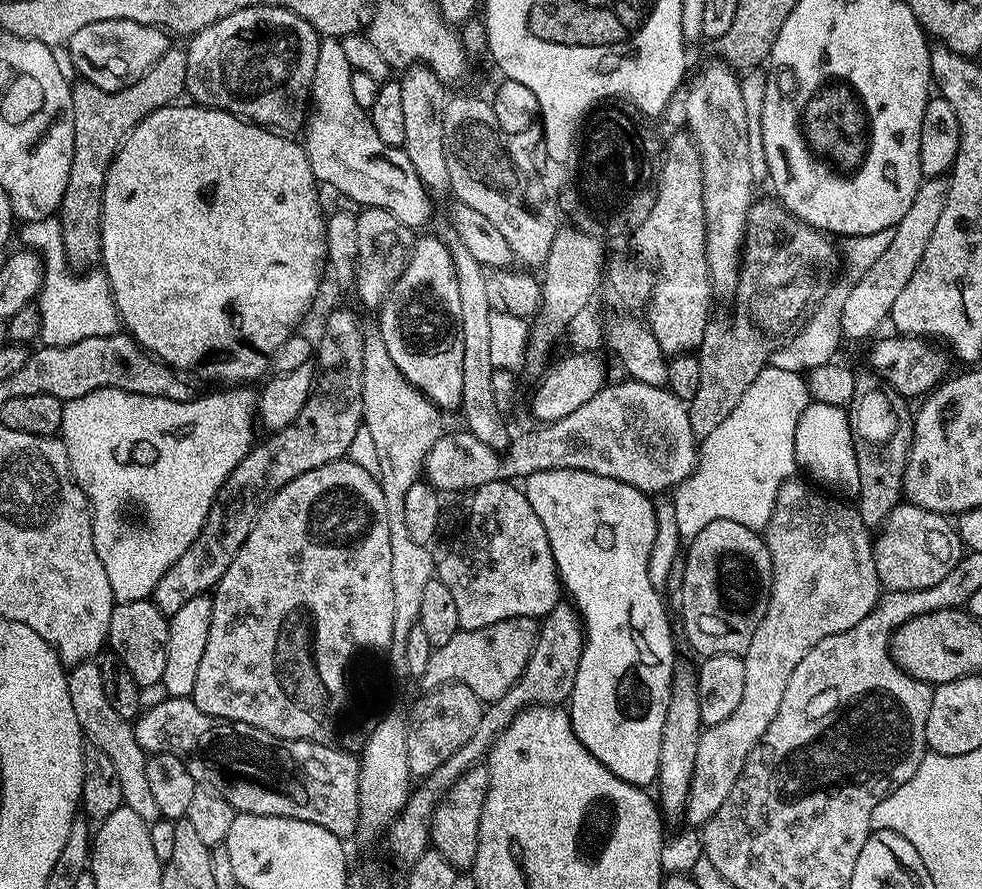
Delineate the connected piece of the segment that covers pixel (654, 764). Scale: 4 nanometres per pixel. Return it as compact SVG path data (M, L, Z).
M551 468L545 472L535 472L526 477L522 484L522 491L527 496L534 514L542 522L546 530L546 538L550 542L550 550L556 563L556 571L560 577L560 583L565 589L572 588L572 600L580 611L579 619L582 621L582 632L588 637L583 637L580 649L580 661L574 678L574 686L570 697L570 715L572 718L572 729L576 739L582 742L582 746L594 758L614 773L618 778L637 786L648 786L657 779L659 770L659 748L662 746L663 723L666 722L668 704L671 702L672 670L673 664L677 662L678 656L674 651L672 639L672 620L664 609L664 600L656 593L652 585L653 573L648 571L648 562L653 555L652 546L656 537L656 510L649 493L640 492L634 486L626 482L618 482L614 478L606 478L602 474L583 472L573 468Z

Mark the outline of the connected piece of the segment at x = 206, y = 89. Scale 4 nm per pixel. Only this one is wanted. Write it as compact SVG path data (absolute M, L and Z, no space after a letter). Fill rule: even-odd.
M264 2L259 8L238 10L191 37L189 44L192 45L186 48L188 65L184 87L187 95L192 95L197 105L233 112L238 117L251 120L253 124L267 126L281 134L299 133L305 127L310 111L321 39L320 33L310 26L310 22L289 8L271 8Z

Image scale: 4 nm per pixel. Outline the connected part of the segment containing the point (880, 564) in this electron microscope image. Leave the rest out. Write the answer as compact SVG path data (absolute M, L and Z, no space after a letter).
M902 502L888 515L874 542L874 559L878 578L885 589L893 592L917 592L938 586L962 555L957 529L945 515L931 512L917 504Z

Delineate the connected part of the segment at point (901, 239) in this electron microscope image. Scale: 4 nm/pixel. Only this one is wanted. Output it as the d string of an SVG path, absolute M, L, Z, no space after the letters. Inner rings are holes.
M928 178L921 183L914 194L914 202L910 202L910 210L893 228L894 239L882 256L870 266L860 280L846 294L844 303L838 309L840 316L839 331L848 340L864 340L880 323L889 319L894 298L902 294L902 286L910 282L914 270L918 270L918 262L922 262L922 254L926 254L926 242L934 234L934 226L938 226L938 218L942 218L942 210L948 193L947 183L940 178Z

